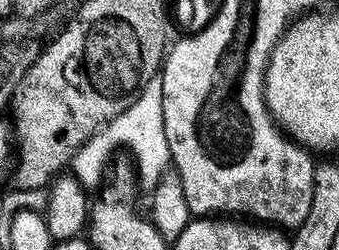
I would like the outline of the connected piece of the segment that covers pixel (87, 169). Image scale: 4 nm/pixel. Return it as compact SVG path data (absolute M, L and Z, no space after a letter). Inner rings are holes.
M155 75L149 80L139 94L138 100L131 104L121 116L115 117L114 120L102 126L80 148L71 160L70 173L84 187L92 188L95 185L98 187L108 173L109 163L112 161L111 153L121 149L122 146L132 154L130 157L133 159L133 166L137 171L138 185L144 186L144 188L156 186L160 176L167 173L171 162L169 140L165 140L164 80L162 75Z

